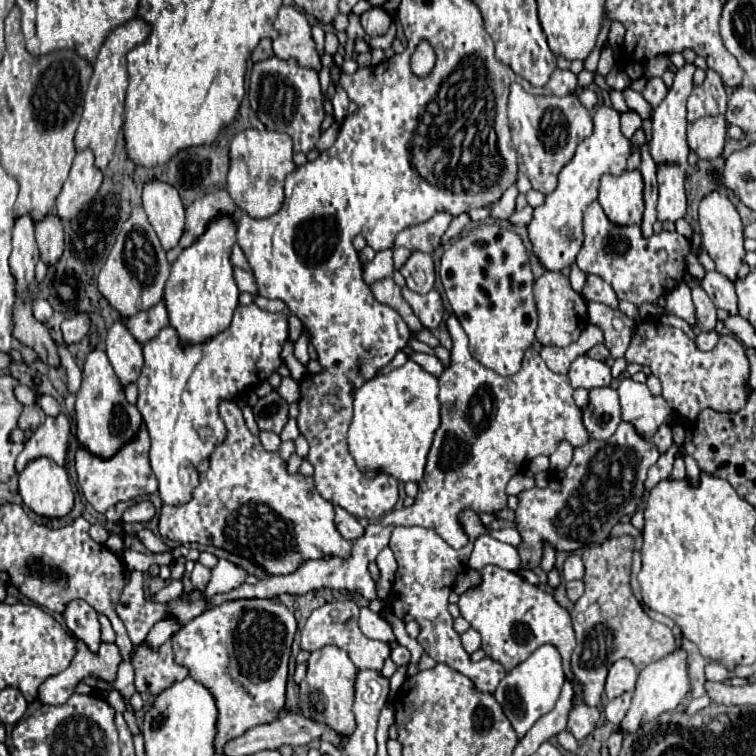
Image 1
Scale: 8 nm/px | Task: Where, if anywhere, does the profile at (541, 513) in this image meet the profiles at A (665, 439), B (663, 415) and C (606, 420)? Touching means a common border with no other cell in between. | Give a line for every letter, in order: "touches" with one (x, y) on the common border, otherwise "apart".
A: touches (655, 445)
B: touches (635, 428)
C: touches (609, 436)

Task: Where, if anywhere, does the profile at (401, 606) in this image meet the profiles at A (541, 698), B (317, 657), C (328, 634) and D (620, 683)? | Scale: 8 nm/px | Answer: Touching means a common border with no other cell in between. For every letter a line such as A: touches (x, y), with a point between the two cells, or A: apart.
A: touches (499, 682)
B: apart
C: apart
D: apart

